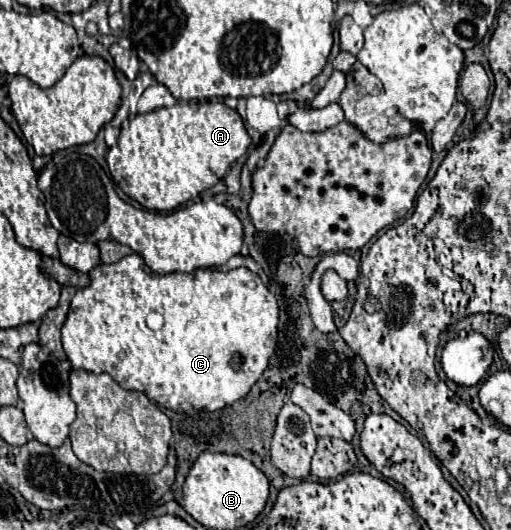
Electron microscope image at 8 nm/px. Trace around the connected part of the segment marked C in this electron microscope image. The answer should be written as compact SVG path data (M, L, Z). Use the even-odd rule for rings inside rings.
M133 253L117 263L95 267L89 277L91 285L75 293L61 329L63 349L73 369L109 373L123 389L141 391L153 403L185 415L217 411L239 401L267 369L277 345L279 307L275 295L247 267L227 273L197 269L193 273L157 275L145 269L143 259ZM235 357L241 359L239 365L233 361Z

